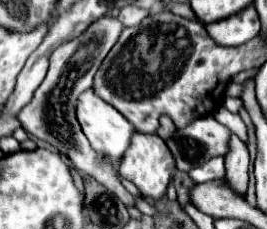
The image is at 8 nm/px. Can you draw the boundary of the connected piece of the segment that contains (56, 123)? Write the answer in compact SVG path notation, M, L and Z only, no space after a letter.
M103 16L97 22L93 22L83 34L79 34L79 38L73 38L71 42L67 42L67 46L59 46L59 50L55 50L55 54L51 54L51 58L49 58L49 70L47 70L45 80L39 84L33 100L19 112L17 118L21 120L23 128L29 134L55 146L61 154L65 154L71 160L71 164L79 172L83 172L83 174L95 178L99 184L107 186L107 190L111 190L127 208L131 208L131 206L135 206L135 198L119 182L119 174L117 174L115 166L103 162L103 158L99 154L95 154L95 150L91 150L91 146L75 118L77 96L83 90L91 88L95 72L99 70L101 62L105 60L105 56L117 42L121 30L123 30L123 24L117 18Z

